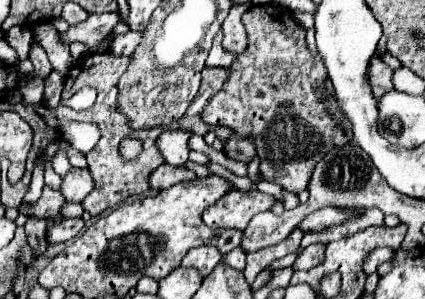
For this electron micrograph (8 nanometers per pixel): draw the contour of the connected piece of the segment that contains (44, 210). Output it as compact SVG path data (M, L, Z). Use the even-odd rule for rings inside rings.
M45 187L41 199L33 207L21 207L21 213L29 215L29 217L57 217L61 205L63 205L61 191L53 191L49 187Z

